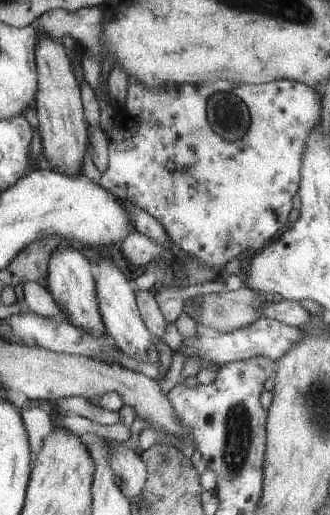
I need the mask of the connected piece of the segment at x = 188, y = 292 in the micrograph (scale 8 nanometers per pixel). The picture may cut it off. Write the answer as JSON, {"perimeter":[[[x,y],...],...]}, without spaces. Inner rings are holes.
{"perimeter":[[[209,281],[203,284],[187,285],[186,287],[162,288],[156,295],[161,312],[169,323],[175,322],[184,311],[185,302],[194,296],[202,294],[220,293],[227,291],[225,283]]]}

